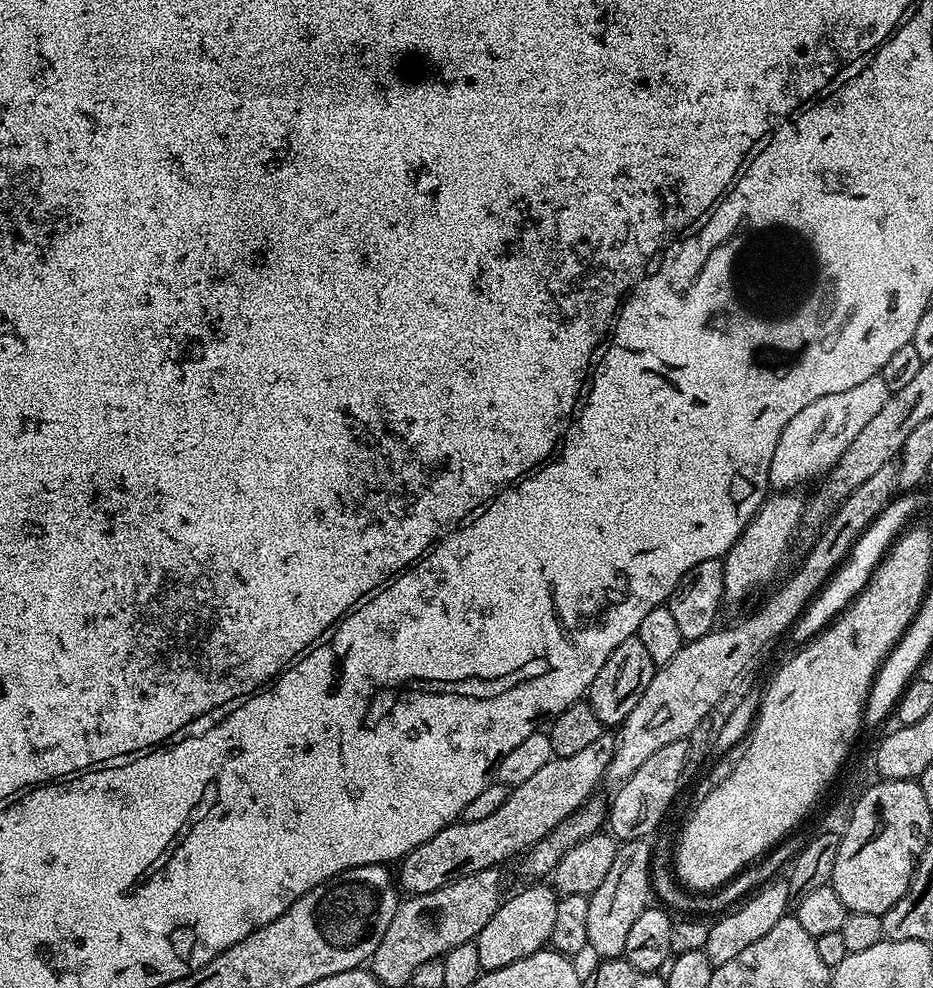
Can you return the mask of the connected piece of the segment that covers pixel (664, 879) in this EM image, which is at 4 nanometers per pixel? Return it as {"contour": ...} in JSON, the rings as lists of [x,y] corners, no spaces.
{"contour":[[[666,818],[663,823],[660,824],[658,833],[652,840],[652,854],[651,854],[651,878],[652,878],[652,890],[653,895],[657,898],[657,901],[664,905],[671,911],[680,910],[682,914],[695,914],[698,916],[706,916],[702,914],[715,914],[721,913],[734,905],[737,905],[740,901],[743,901],[750,893],[753,893],[756,889],[763,887],[764,884],[769,883],[772,879],[775,879],[781,872],[783,867],[786,868],[796,855],[805,848],[808,838],[807,835],[798,834],[799,832],[791,833],[788,837],[780,842],[771,852],[767,853],[764,857],[761,857],[756,863],[749,865],[743,871],[739,873],[732,881],[728,881],[723,888],[718,891],[703,893],[694,891],[688,888],[687,885],[683,885],[679,877],[675,873],[675,857],[674,851],[676,848],[676,841],[680,837],[681,823],[673,818]]]}

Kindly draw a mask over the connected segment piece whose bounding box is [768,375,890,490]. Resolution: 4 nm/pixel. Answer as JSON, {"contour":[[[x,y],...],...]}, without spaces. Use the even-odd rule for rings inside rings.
{"contour":[[[878,375],[858,382],[858,386],[850,386],[850,390],[842,390],[842,394],[826,394],[826,398],[810,402],[810,406],[790,418],[786,430],[782,430],[782,438],[778,438],[778,446],[774,446],[774,458],[770,458],[768,471],[769,485],[776,490],[796,490],[799,484],[815,481],[827,473],[846,446],[866,427],[866,422],[886,406],[889,395],[886,382]]]}

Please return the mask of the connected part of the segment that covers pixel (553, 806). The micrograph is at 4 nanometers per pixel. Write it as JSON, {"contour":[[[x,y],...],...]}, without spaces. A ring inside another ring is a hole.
{"contour":[[[605,734],[578,754],[556,756],[542,770],[537,770],[526,782],[515,785],[509,791],[506,802],[487,818],[478,822],[448,824],[434,838],[408,853],[399,861],[398,884],[405,893],[421,896],[430,890],[438,890],[463,876],[478,870],[500,868],[511,856],[519,857],[532,849],[539,840],[545,840],[570,814],[593,799],[596,787],[605,783],[608,767],[614,758],[616,740]]]}

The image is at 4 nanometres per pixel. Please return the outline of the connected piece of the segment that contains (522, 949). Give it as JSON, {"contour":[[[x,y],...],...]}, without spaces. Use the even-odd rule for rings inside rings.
{"contour":[[[532,882],[529,888],[516,892],[505,899],[500,908],[482,926],[474,943],[478,950],[478,962],[484,972],[493,972],[502,966],[510,966],[530,954],[541,951],[551,941],[554,930],[554,910],[558,893],[544,882]],[[545,884],[545,885],[544,885]]]}

